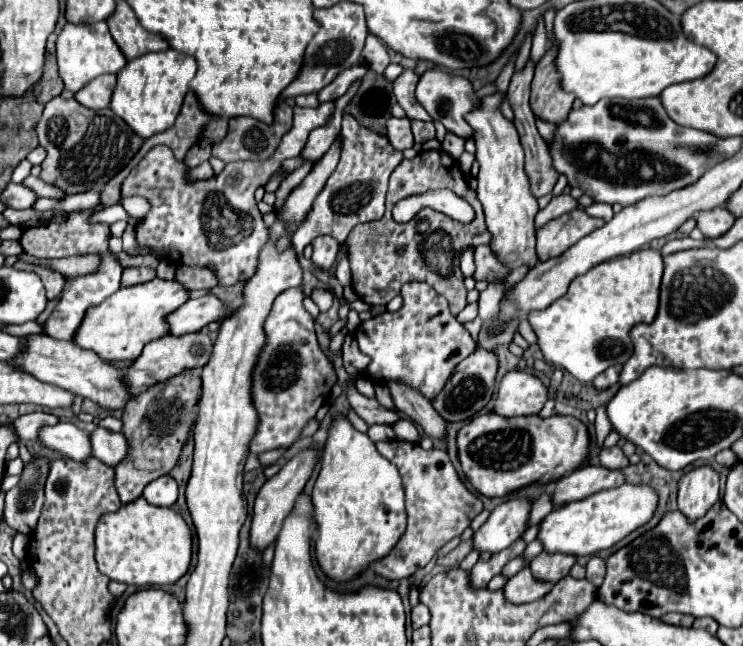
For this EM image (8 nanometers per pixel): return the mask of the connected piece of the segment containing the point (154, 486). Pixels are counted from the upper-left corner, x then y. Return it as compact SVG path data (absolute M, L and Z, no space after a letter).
M160 476L144 488L144 498L152 506L172 506L178 498L178 484L172 476Z

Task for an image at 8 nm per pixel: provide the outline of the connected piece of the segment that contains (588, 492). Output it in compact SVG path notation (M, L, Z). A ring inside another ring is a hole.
M584 466L556 482L556 488L552 490L552 504L562 506L568 502L584 500L586 496L592 496L600 490L618 488L624 484L624 476L618 470L608 470L602 466Z

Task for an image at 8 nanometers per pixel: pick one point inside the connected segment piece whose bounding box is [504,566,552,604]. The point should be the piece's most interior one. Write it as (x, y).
(521, 588)

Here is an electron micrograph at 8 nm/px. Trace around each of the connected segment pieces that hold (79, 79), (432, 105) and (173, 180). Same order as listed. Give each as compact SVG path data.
M106 22L100 24L66 24L64 30L58 34L56 40L56 54L58 54L58 70L60 78L64 80L64 86L70 92L78 92L84 88L90 80L94 80L100 74L118 74L126 66L126 58L116 48L116 42L112 40Z
M440 66L430 68L418 80L416 98L434 120L440 120L446 126L446 130L450 130L450 132L454 132L454 134L458 134L462 138L472 136L472 128L466 124L464 114L468 114L470 110L474 110L478 106L478 98L474 96L474 90L472 90L472 84L470 84L468 78L450 74L448 70L440 68Z
M334 102L320 104L316 108L298 108L296 106L294 108L294 124L292 124L290 132L284 134L284 140L280 140L280 148L276 148L276 152L268 160L264 160L264 162L252 162L252 160L228 162L220 174L216 174L214 178L208 178L208 180L188 182L188 178L186 178L188 166L184 162L178 162L168 146L154 146L140 160L140 164L130 170L128 178L122 184L124 196L136 196L138 194L138 196L148 198L152 204L150 212L136 226L136 242L140 246L148 246L154 250L168 252L168 258L172 258L174 264L196 266L196 268L212 268L216 278L218 278L218 286L232 286L236 282L248 280L256 270L258 252L260 252L262 244L268 240L268 228L262 222L262 214L256 206L254 192L258 186L264 186L268 182L272 172L276 172L282 166L282 160L294 158L302 152L308 134L314 128L324 126L332 112L334 112Z

